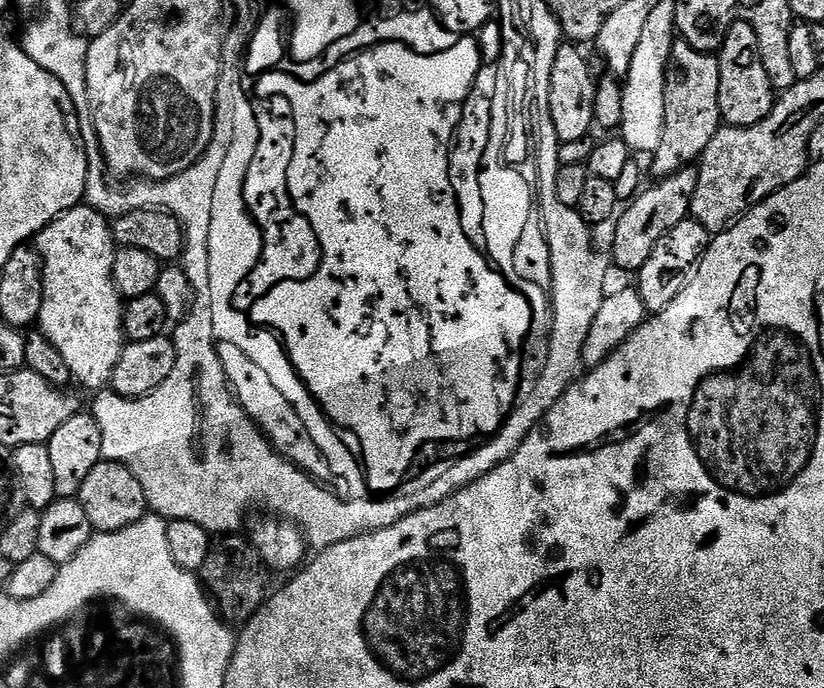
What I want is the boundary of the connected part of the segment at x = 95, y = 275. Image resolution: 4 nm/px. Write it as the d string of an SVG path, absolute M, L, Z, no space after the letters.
M87 206L71 208L35 236L34 247L44 263L39 331L52 343L54 350L62 354L77 385L107 389L126 343L126 304L114 282L118 245L112 237L109 217Z

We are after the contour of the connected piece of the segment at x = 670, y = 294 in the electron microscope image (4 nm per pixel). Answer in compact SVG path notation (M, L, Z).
M689 218L678 222L678 226L674 226L674 230L670 230L670 234L666 234L666 238L654 246L654 254L650 254L646 266L642 266L638 273L638 291L644 299L645 313L655 314L666 310L666 306L670 306L670 302L682 294L684 287L692 283L700 259L712 245L712 237L713 233L708 232L702 222Z

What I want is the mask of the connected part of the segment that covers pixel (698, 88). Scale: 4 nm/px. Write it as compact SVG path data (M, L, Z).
M680 42L675 45L674 55L670 61L670 67L668 69L668 84L666 86L666 118L664 119L664 129L662 130L662 146L658 146L658 150L651 157L652 160L652 172L653 177L663 178L670 176L675 172L682 170L683 168L695 165L699 161L700 157L704 155L704 151L710 142L714 138L714 134L722 127L722 121L720 118L720 61L715 55L699 52L694 50L689 44Z

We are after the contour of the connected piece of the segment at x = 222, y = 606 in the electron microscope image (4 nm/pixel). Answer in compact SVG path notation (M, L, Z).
M224 534L213 543L210 554L206 554L198 579L216 615L229 626L243 626L249 624L256 617L256 611L268 601L274 576L251 539L244 537L243 540L240 534Z

